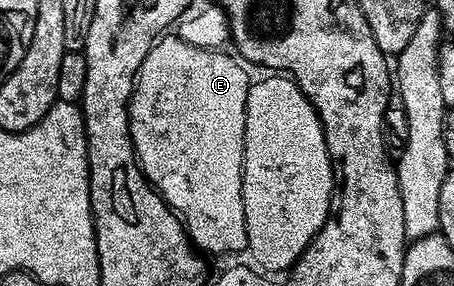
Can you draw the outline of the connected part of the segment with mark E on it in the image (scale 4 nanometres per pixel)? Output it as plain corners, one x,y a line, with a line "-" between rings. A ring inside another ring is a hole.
164,34
156,40
145,62
141,62
139,72
135,76
135,88
131,92
131,102
127,106
127,119
131,121
131,141
135,147
135,157
139,160
139,168
143,176
150,182
167,207
183,221
191,243
200,253
212,252
215,256
223,256
226,252
243,252
247,247
247,231
245,230
245,206
243,205
243,139
245,138
245,110
247,109
247,91
251,80
247,78
244,65
226,56
226,51
201,48
185,42
178,34

